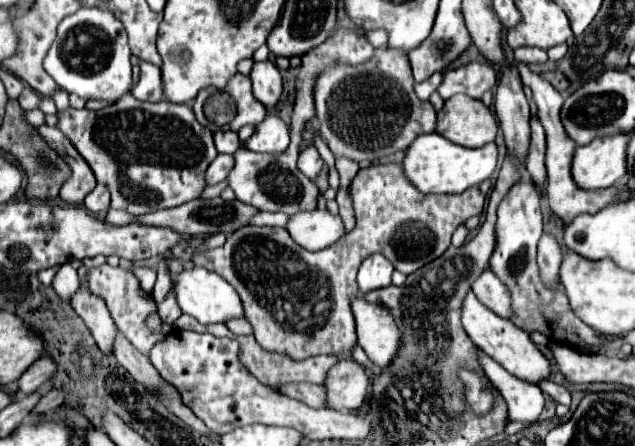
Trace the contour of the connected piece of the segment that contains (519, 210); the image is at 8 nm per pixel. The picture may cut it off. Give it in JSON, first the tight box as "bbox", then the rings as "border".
{"bbox":[492,179,602,349],"border":[[[520,179],[510,187],[502,203],[498,205],[498,223],[496,223],[498,245],[492,255],[492,271],[496,277],[512,291],[512,323],[524,331],[540,331],[552,341],[566,343],[574,349],[580,343],[600,345],[602,339],[586,323],[582,323],[570,309],[564,289],[548,291],[540,283],[540,273],[536,265],[536,245],[542,237],[542,211],[540,211],[540,191],[532,179]]]}

